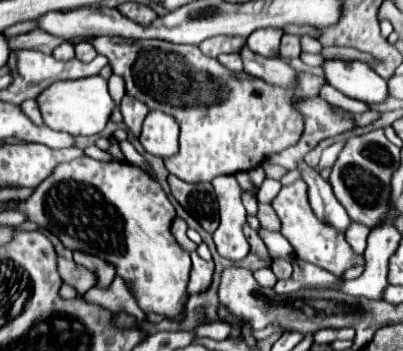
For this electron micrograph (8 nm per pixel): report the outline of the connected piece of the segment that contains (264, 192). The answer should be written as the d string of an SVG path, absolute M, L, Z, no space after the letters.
M265 178L265 182L259 188L259 204L267 204L279 193L282 184L278 180Z

